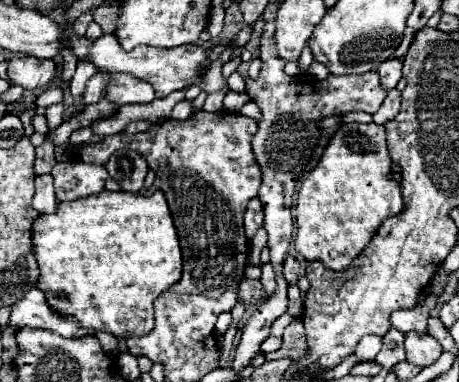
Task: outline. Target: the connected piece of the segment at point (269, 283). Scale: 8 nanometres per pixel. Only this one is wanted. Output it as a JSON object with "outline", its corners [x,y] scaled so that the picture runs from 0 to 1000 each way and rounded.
{"outline":[[[582,686],[582,691],[569,691],[569,707],[573,707],[569,738],[573,738],[582,770],[595,770],[599,749],[603,749],[603,738],[599,738],[599,696],[590,686]]]}

